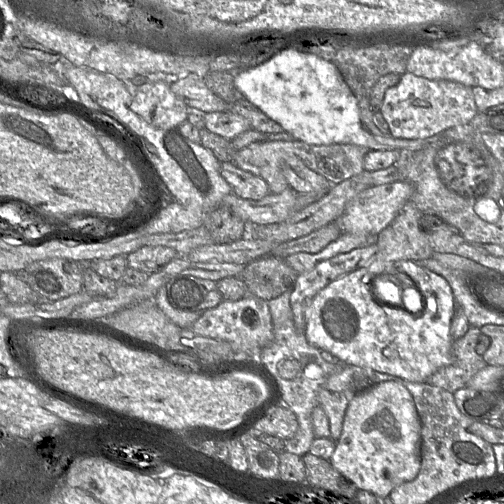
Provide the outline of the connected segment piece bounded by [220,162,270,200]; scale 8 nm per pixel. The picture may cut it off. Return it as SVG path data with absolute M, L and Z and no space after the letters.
M232 162L221 163L220 172L231 186L232 193L240 198L260 200L270 193L264 179L238 168Z

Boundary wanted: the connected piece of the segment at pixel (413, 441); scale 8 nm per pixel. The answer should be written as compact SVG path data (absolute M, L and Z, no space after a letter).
M394 381L379 382L360 391L346 409L342 433L330 458L332 466L358 489L387 497L400 484L415 479L420 471L421 421L411 393Z

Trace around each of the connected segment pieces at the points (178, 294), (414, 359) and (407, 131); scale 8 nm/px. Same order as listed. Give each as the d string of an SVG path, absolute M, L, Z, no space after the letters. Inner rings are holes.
M177 275L165 287L168 302L178 310L204 312L223 300L215 281L192 275Z
M414 260L375 261L368 267L358 268L335 279L316 294L307 319L305 336L310 344L332 353L345 364L370 368L411 382L426 382L438 369L453 363L450 326L454 312L455 299L449 283L442 276ZM397 273L406 274L417 288L410 291L419 299L419 310L415 316L403 308L389 307L373 296L372 282L377 275Z
M405 72L395 86L385 91L380 107L393 138L422 140L453 127L470 124L478 113L472 88L447 80L428 80Z

